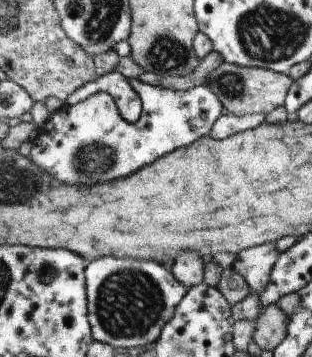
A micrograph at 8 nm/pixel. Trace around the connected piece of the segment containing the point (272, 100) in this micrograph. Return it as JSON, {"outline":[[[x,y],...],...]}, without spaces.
{"outline":[[[221,63],[208,75],[205,87],[213,91],[220,104],[235,115],[267,115],[276,107],[282,106],[293,81],[282,73],[265,68],[238,67]]]}

